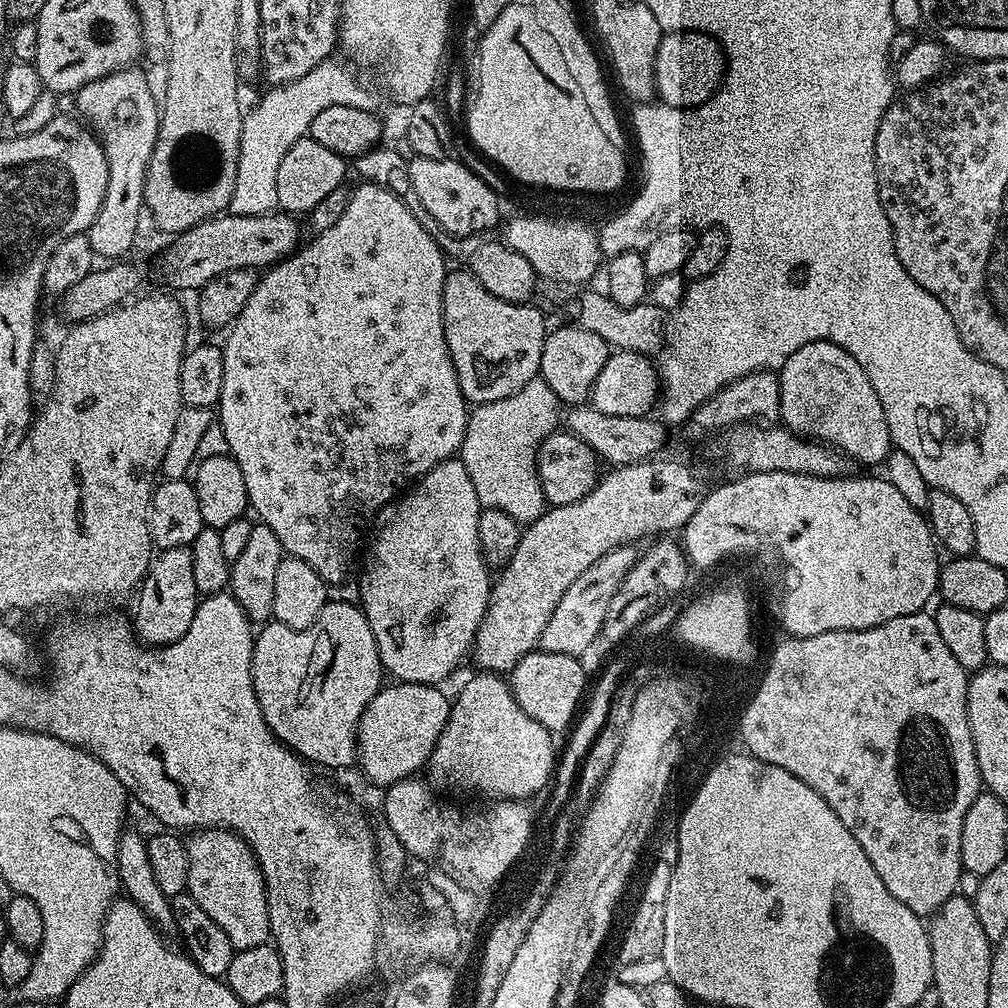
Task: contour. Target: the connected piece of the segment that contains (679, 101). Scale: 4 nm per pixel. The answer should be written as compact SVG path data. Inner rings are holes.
M664 32L656 55L656 95L672 110L697 108L715 94L720 87L726 61L724 49L705 32Z

